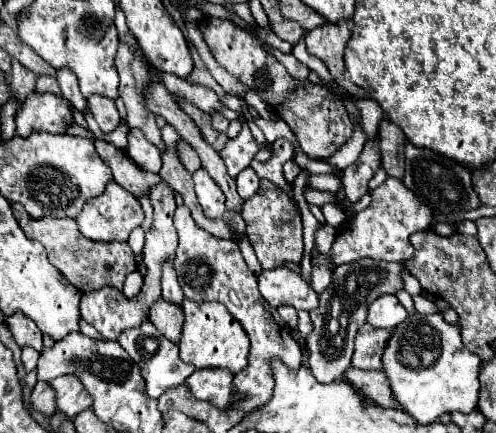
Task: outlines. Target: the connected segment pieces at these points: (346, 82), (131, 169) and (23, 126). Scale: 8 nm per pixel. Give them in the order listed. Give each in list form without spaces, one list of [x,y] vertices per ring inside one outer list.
[[[339,22],[339,24],[323,24],[305,36],[307,52],[317,56],[331,72],[333,80],[341,84],[353,98],[367,98],[365,90],[353,84],[347,76],[345,62],[343,62],[343,52],[351,36],[351,24]]]
[[[103,140],[95,142],[95,148],[103,162],[111,168],[113,178],[119,186],[123,186],[127,192],[135,194],[135,198],[141,198],[151,184],[157,184],[161,178],[159,174],[145,172],[139,168],[125,152],[121,152],[115,144],[107,144]]]
[[[49,92],[29,94],[15,116],[17,134],[23,138],[29,136],[33,130],[63,134],[65,124],[73,122],[67,104],[67,100]]]

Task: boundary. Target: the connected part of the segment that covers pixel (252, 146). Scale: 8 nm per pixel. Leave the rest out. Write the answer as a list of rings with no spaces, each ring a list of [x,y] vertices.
[[[245,124],[241,128],[239,136],[233,138],[233,140],[229,140],[225,144],[225,148],[221,150],[221,158],[225,160],[225,166],[227,166],[229,176],[231,178],[237,178],[237,174],[251,164],[251,160],[255,158],[257,152],[259,152],[259,144],[253,138],[249,126]]]

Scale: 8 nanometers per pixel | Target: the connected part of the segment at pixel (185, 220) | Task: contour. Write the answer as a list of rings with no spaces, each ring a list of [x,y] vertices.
[[[185,204],[175,210],[173,222],[179,234],[179,246],[177,246],[177,256],[173,266],[177,270],[179,284],[185,292],[185,298],[193,302],[205,302],[205,300],[221,302],[231,312],[231,316],[239,320],[239,324],[245,328],[251,340],[249,366],[247,370],[237,372],[233,378],[233,390],[239,398],[231,400],[231,404],[227,406],[227,410],[243,410],[245,416],[249,416],[273,398],[271,362],[279,358],[281,362],[285,362],[285,366],[293,370],[301,368],[303,364],[301,348],[293,340],[291,328],[283,322],[277,310],[271,306],[265,306],[266,301],[257,290],[257,276],[247,268],[235,240],[221,240],[221,238],[209,236],[209,232],[205,232],[195,224]]]

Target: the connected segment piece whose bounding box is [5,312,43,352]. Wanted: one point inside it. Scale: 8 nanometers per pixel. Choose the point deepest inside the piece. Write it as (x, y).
(25, 333)

